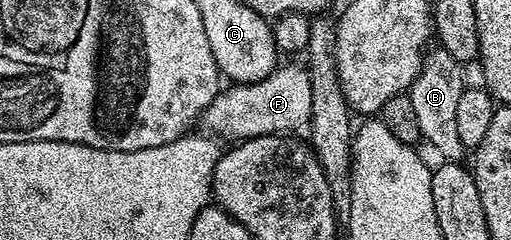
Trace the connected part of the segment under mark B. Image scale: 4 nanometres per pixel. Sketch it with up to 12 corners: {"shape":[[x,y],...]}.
{"shape":[[441,47],[408,90],[421,140],[456,162],[468,153],[456,110],[468,81]]}

